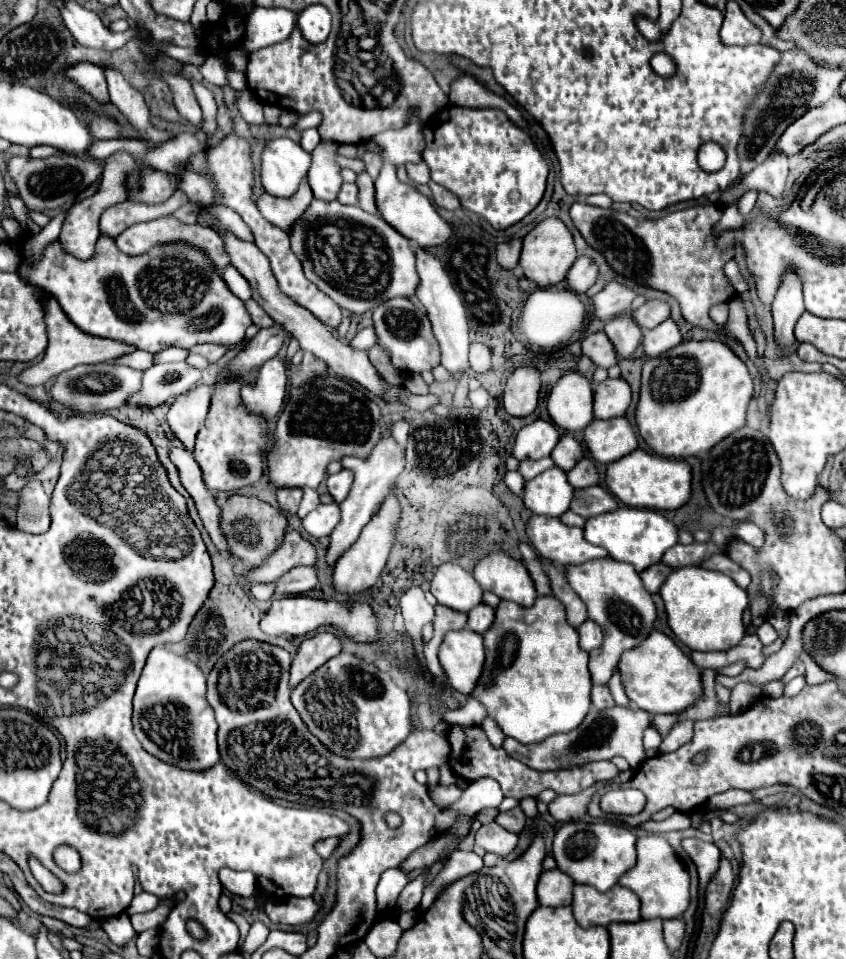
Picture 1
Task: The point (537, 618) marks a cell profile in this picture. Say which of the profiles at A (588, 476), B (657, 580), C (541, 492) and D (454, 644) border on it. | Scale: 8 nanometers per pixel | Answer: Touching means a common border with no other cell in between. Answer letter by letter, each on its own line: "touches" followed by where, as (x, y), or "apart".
A: apart
B: apart
C: apart
D: touches (482, 665)

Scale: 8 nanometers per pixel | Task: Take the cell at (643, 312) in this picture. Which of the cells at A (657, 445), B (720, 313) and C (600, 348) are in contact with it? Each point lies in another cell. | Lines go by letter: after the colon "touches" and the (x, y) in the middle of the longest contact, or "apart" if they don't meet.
A: apart
B: apart
C: apart

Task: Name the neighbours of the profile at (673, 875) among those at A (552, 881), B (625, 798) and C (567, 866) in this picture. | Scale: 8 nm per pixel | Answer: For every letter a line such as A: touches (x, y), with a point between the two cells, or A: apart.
A: apart
B: apart
C: touches (635, 862)

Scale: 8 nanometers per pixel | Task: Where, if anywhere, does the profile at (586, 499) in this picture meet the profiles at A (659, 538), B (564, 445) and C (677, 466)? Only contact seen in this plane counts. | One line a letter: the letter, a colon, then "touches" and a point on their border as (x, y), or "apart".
A: touches (603, 513)
B: apart
C: touches (613, 495)

